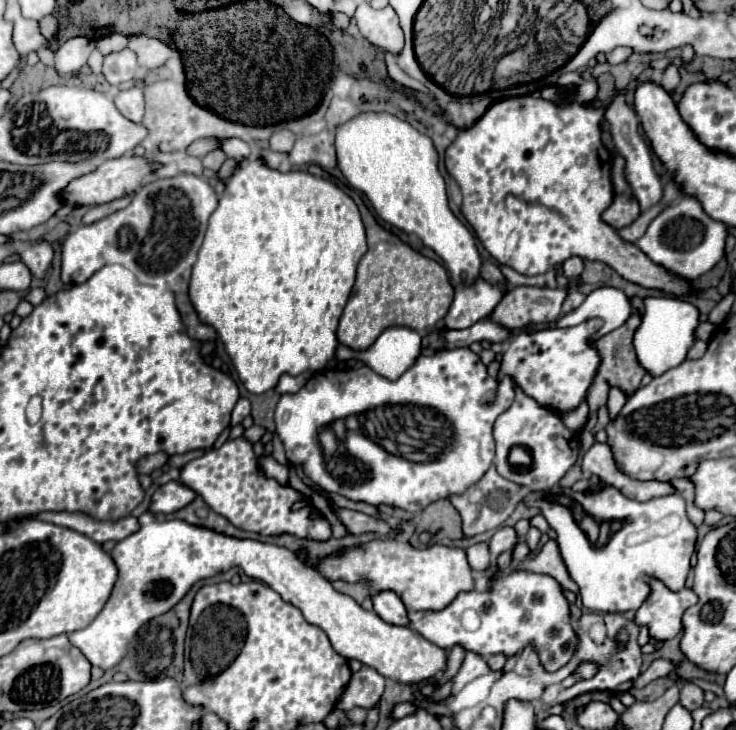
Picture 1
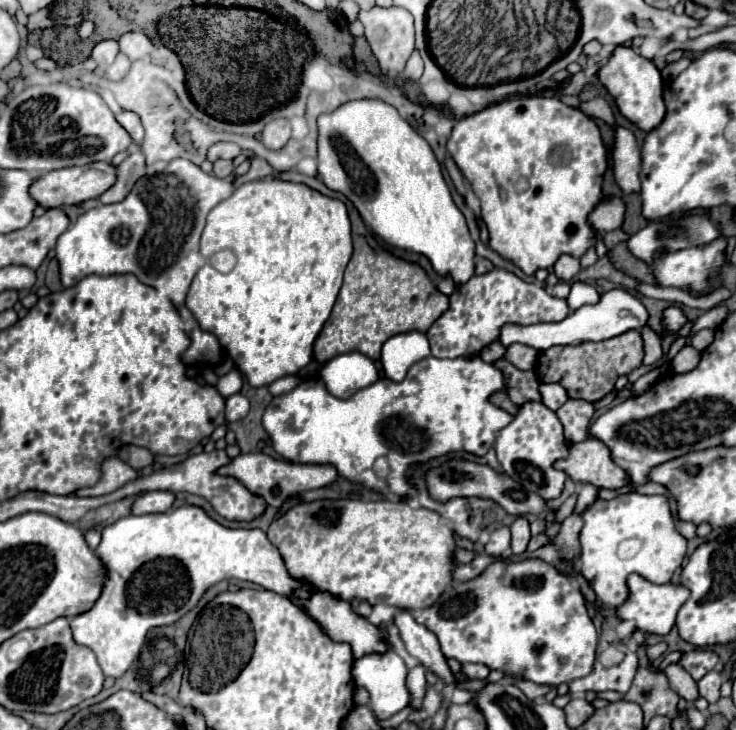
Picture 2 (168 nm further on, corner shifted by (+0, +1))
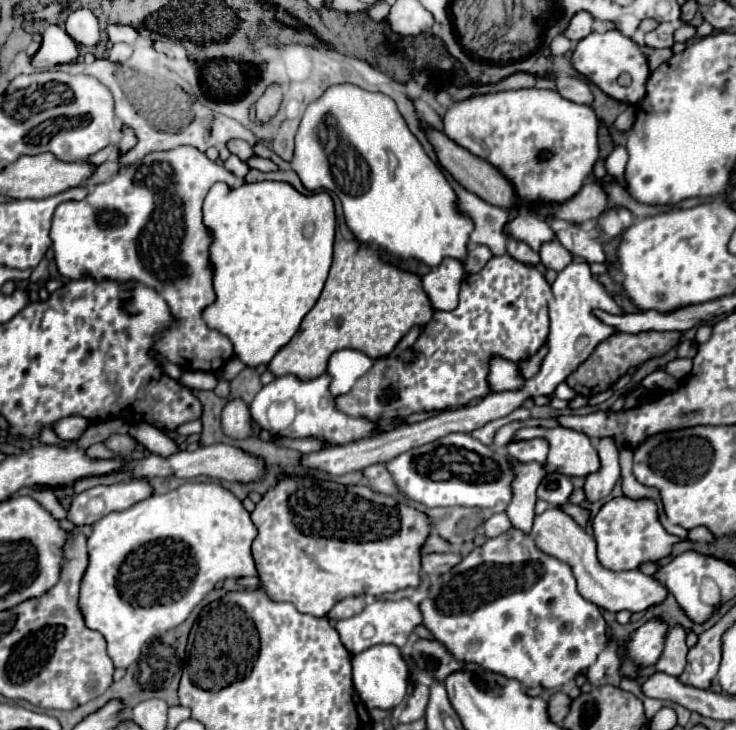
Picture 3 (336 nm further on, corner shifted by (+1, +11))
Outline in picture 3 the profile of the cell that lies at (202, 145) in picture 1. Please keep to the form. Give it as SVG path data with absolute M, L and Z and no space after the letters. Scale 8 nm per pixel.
M231 140L231 142L227 144L227 148L229 148L229 152L231 152L231 154L239 156L243 162L247 162L249 158L253 158L253 156L255 156L253 148L251 148L247 142L243 142L243 140Z

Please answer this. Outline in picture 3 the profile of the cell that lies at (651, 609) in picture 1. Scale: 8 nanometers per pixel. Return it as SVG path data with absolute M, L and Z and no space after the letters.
M549 508L543 514L535 516L533 528L531 528L531 538L537 544L537 548L557 560L567 562L573 568L573 574L577 578L579 594L599 608L605 608L609 612L619 612L619 610L629 610L629 612L641 612L653 604L659 604L667 596L667 588L653 580L651 576L641 574L639 570L621 570L613 572L605 566L601 566L597 558L597 544L595 538L585 532L571 516L567 516L559 508Z

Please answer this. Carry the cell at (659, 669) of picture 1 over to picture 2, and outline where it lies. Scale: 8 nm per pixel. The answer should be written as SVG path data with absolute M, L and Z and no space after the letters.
M692 650L692 652L682 654L682 658L678 660L678 664L680 664L694 680L700 680L706 672L710 672L710 670L716 668L718 656L716 656L714 652L708 652L708 650Z

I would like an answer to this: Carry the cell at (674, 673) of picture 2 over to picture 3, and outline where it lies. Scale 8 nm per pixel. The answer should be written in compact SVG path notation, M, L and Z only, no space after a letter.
M681 624L671 628L667 642L665 642L663 656L661 656L659 664L655 664L655 670L671 674L671 676L679 676L685 670L685 664L687 664L685 658L687 658L687 652L689 652L685 638L687 638L687 632Z

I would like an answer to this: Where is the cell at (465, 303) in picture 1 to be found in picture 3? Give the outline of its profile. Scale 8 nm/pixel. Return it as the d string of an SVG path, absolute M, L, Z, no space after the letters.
M509 254L493 256L481 272L471 274L463 280L459 292L459 306L455 310L433 314L431 322L421 332L419 340L413 344L413 352L417 354L415 362L403 362L399 356L377 358L369 368L369 372L361 376L347 394L335 396L335 408L353 418L367 418L371 422L379 422L379 420L407 418L415 412L433 412L433 410L441 412L447 410L449 406L463 408L475 398L489 396L491 386L487 382L487 374L491 358L499 356L519 364L521 360L529 360L533 354L537 354L539 348L545 344L549 334L549 316L547 316L549 300L551 300L551 286L537 268L515 262Z

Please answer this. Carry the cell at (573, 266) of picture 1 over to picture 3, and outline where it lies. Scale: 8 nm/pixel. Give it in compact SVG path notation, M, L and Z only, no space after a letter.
M557 240L545 242L541 246L541 250L539 250L539 256L541 256L543 266L545 268L551 268L555 272L561 272L571 262L571 254Z

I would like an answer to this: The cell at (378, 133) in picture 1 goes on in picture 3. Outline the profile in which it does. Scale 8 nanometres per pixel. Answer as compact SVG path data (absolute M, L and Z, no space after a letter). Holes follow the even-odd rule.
M355 84L329 86L321 98L311 102L301 118L301 126L295 134L295 154L291 168L301 178L301 184L309 192L325 190L339 196L345 224L361 244L375 244L379 250L407 260L415 258L427 266L439 266L443 258L455 258L465 262L467 242L471 234L471 220L457 212L455 192L437 164L425 154L417 138L409 132L395 102L379 92L367 92ZM387 150L391 150L399 166L393 174L387 170Z

